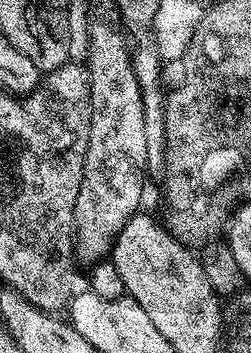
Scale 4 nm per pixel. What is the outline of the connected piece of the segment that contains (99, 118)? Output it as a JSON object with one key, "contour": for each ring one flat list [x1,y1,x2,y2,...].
{"contour":[[99,42,89,49,90,141,84,178,74,207,74,255,82,266,93,266,111,255,117,236,139,211,142,176,148,142,144,134,142,91,132,70,130,52,118,42,105,48]]}

